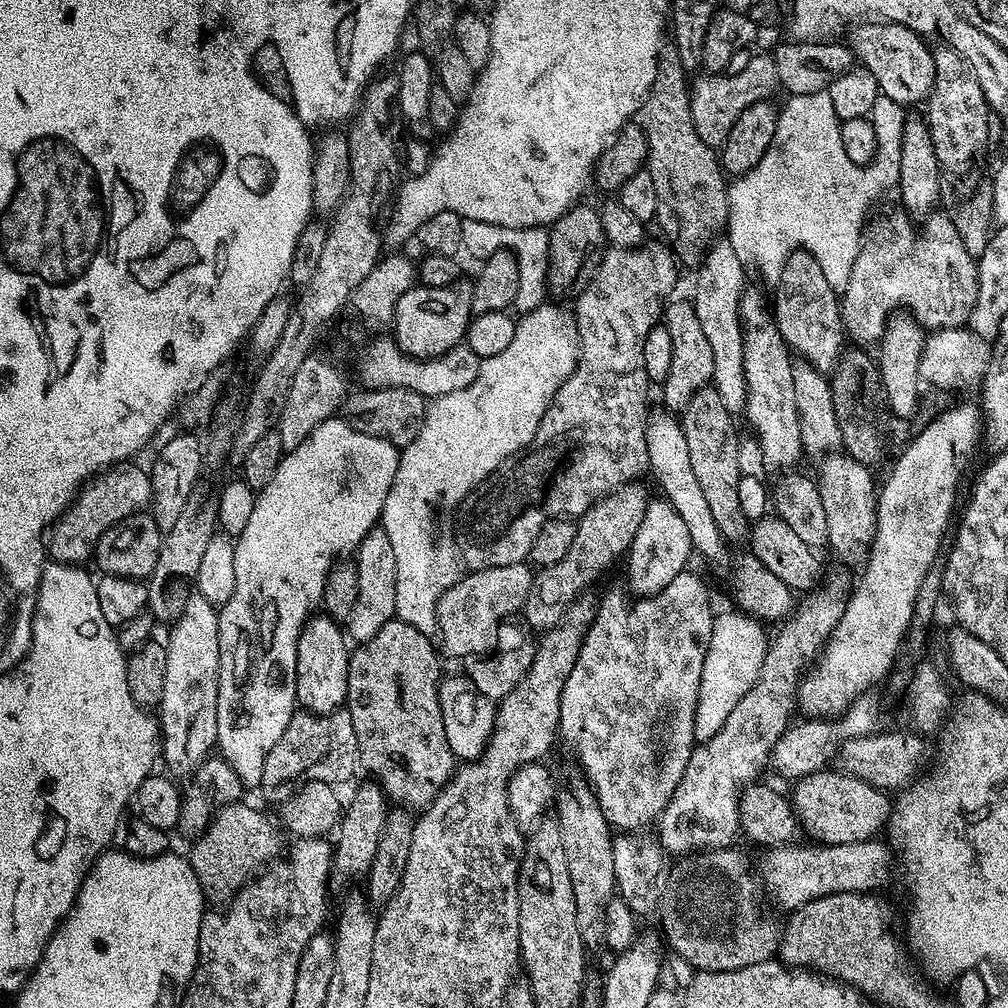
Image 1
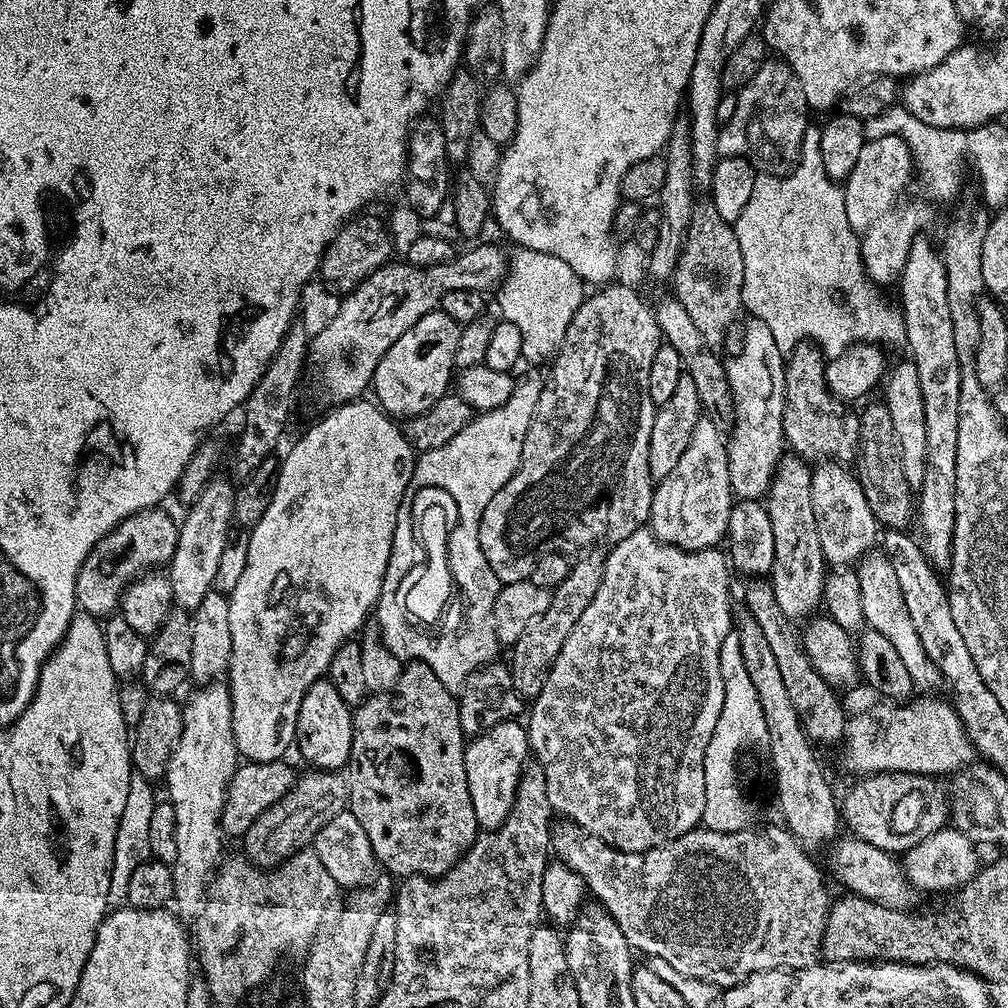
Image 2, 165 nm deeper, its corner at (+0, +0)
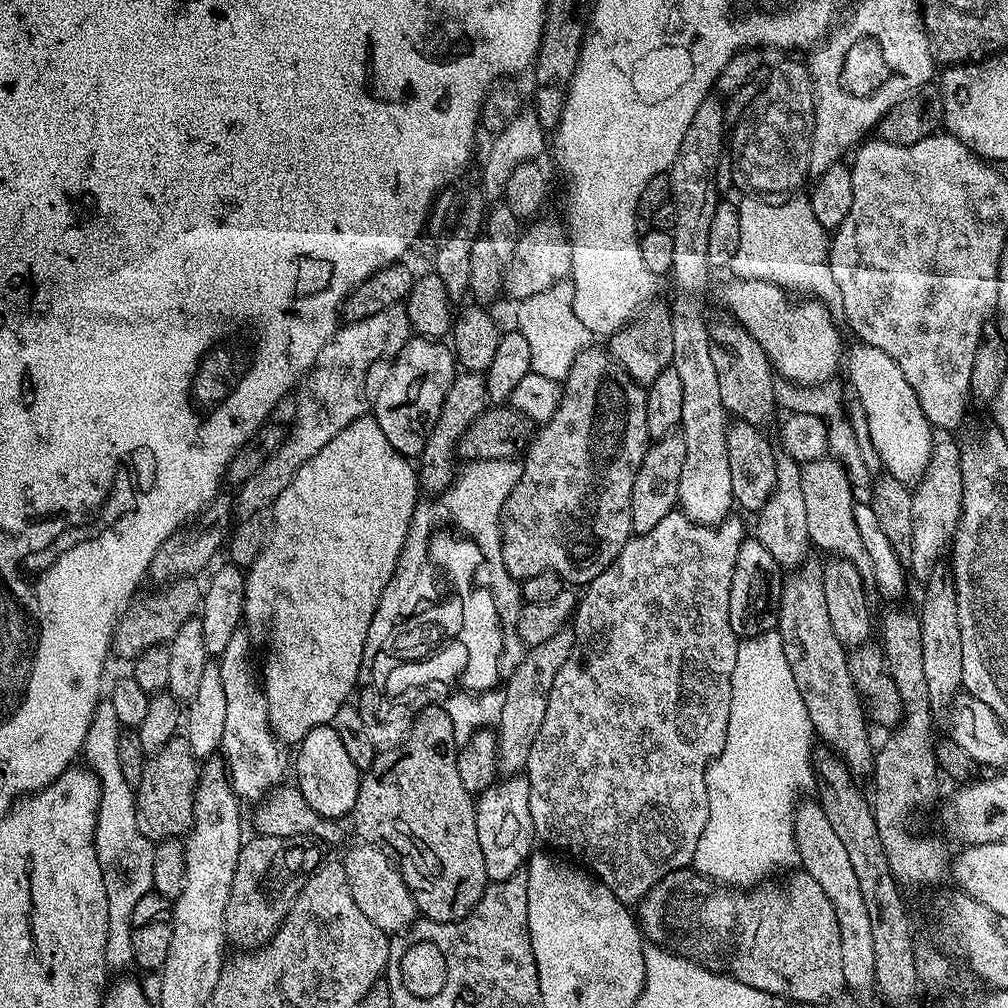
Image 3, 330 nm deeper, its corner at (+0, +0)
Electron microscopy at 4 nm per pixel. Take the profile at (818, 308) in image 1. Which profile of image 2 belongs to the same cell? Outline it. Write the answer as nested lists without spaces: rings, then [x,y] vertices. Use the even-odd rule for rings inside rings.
[[[801,342],[792,349],[784,366],[786,402],[784,439],[787,447],[805,462],[855,461],[859,450],[861,417],[828,389],[824,376],[826,357],[815,344]]]

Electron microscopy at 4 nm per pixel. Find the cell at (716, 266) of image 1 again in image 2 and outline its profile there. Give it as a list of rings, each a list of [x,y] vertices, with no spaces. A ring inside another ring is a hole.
[[[755,318],[744,328],[744,345],[736,356],[727,357],[730,394],[734,398],[734,419],[727,441],[730,462],[730,486],[739,500],[767,497],[772,476],[786,452],[784,439],[784,407],[786,402],[785,353],[774,342],[774,334]]]

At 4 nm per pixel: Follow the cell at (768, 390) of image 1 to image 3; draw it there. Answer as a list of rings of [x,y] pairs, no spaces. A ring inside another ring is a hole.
[[[805,562],[783,581],[778,631],[782,650],[786,650],[786,662],[790,662],[790,674],[794,674],[798,694],[802,694],[813,733],[824,739],[821,741],[843,760],[853,776],[867,777],[874,768],[874,749],[868,737],[870,721],[865,701],[851,678],[849,653],[830,624],[820,564]]]

